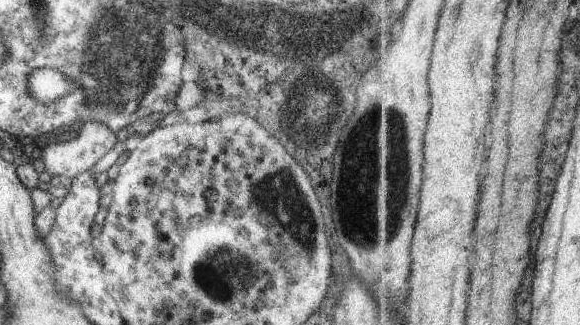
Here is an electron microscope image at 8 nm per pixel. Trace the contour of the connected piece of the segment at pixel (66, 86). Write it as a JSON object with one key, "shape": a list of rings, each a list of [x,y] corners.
{"shape":[[[44,66],[28,73],[26,87],[30,97],[41,104],[49,104],[70,93],[73,90],[73,81],[57,69]]]}

